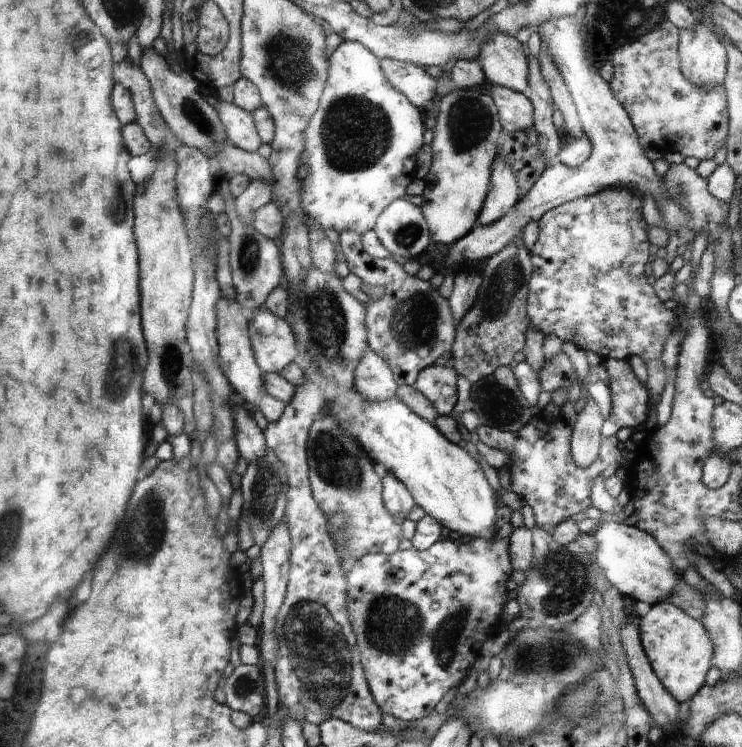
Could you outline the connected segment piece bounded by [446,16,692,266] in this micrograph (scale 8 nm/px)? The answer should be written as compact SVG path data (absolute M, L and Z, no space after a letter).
M575 16L551 19L544 22L537 32L550 46L550 55L560 67L561 74L565 78L573 102L578 110L585 136L591 145L588 159L578 167L570 167L565 163L552 164L546 168L546 174L542 179L530 188L530 191L516 203L506 217L503 217L496 225L478 226L474 234L462 238L462 242L456 242L448 252L446 264L464 264L470 262L486 262L495 253L500 252L506 244L514 242L518 237L522 238L526 226L531 221L539 222L544 214L555 207L565 205L574 200L595 194L606 188L620 187L627 190L638 190L643 197L650 196L657 205L663 224L674 233L681 228L688 227L692 222L689 211L674 203L669 196L664 196L664 182L662 176L652 168L652 162L644 156L641 142L638 142L637 130L632 126L628 118L629 114L624 110L624 104L616 98L616 94L608 82L604 82L594 66L592 56L592 38L588 36L584 24L580 20L574 20Z

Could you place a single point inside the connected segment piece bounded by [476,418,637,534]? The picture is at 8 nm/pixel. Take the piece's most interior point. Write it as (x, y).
(543, 471)

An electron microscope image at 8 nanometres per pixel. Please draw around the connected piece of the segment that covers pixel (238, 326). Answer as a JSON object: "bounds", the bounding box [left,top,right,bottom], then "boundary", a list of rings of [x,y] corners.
{"bounds":[217,296,286,423],"boundary":[[[221,296],[221,300],[217,304],[217,341],[220,343],[220,367],[225,373],[226,378],[229,379],[230,386],[233,387],[234,392],[239,395],[245,402],[256,406],[264,418],[269,423],[276,422],[284,416],[284,410],[286,404],[278,399],[275,399],[273,395],[265,389],[264,371],[258,366],[256,355],[252,350],[252,335],[249,333],[249,317],[242,308],[240,308],[240,302],[236,302],[234,299],[228,299]]]}

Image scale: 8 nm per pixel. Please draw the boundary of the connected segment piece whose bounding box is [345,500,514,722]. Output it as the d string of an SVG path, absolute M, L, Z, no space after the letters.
M502 500L498 502L496 527L490 539L471 539L470 542L462 542L462 544L447 539L437 541L431 548L424 551L418 551L412 547L410 550L396 550L392 555L369 553L365 557L361 557L356 564L351 564L346 568L345 578L347 579L347 586L350 588L350 618L354 618L353 632L354 635L358 634L357 646L362 646L362 662L366 662L365 678L370 678L369 690L374 690L374 698L378 698L377 706L382 713L404 721L414 722L417 719L422 719L434 711L434 706L442 700L442 696L448 690L456 688L460 684L460 680L464 678L466 672L460 672L460 670L466 670L474 662L474 654L468 654L472 640L476 641L474 636L484 634L484 638L480 638L480 642L486 640L486 628L496 624L496 620L502 614L502 608L508 600L506 580L508 580L508 574L512 574L513 568L508 562L508 536L514 530L511 524L512 512L513 510Z

